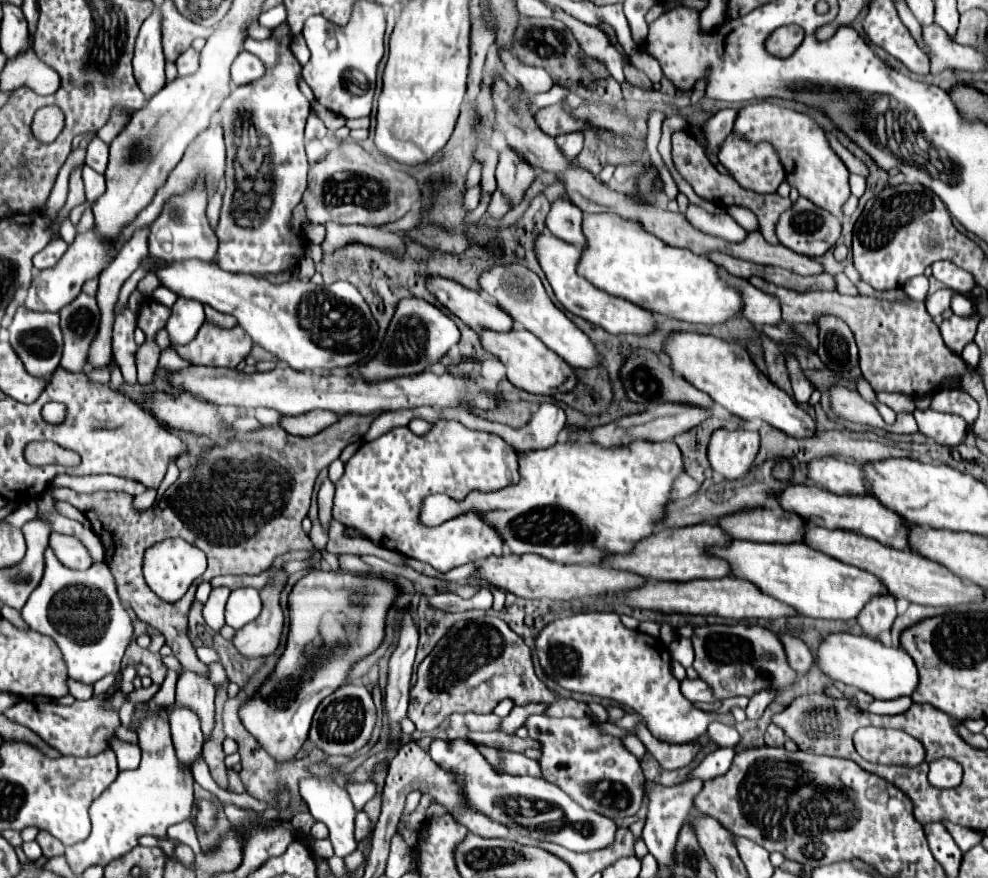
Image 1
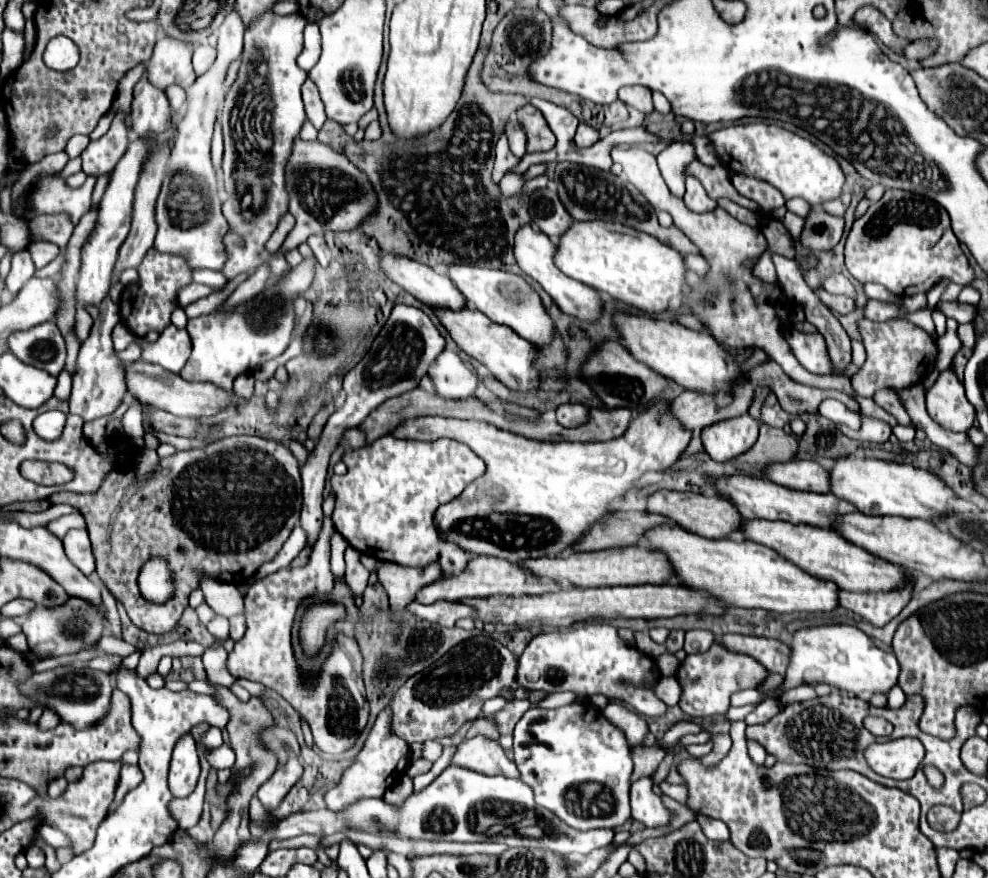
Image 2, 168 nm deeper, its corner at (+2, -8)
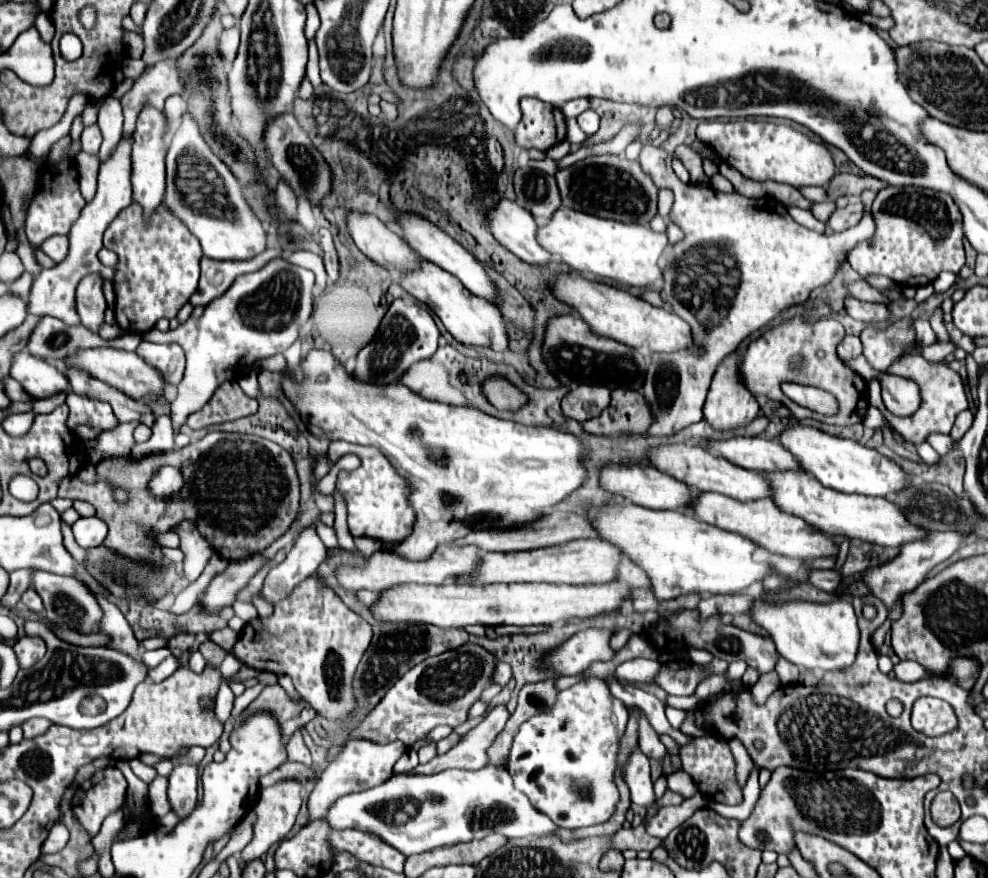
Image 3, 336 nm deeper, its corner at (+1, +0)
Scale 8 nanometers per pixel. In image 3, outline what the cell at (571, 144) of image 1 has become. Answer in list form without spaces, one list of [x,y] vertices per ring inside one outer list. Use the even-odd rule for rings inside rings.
[[[586,110],[586,112],[582,112],[580,116],[578,116],[578,126],[586,132],[586,134],[596,134],[598,132],[598,128],[600,128],[600,118],[598,118],[598,114],[594,112],[594,110]]]

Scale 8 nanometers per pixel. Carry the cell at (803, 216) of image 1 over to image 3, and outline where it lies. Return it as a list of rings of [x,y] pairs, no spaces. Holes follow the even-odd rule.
[[[852,202],[852,204],[848,204],[846,208],[836,208],[836,210],[832,212],[832,216],[828,218],[826,226],[832,228],[834,232],[848,230],[848,228],[852,228],[852,226],[856,226],[856,224],[860,222],[862,212],[864,212],[864,208],[862,208],[860,202]]]

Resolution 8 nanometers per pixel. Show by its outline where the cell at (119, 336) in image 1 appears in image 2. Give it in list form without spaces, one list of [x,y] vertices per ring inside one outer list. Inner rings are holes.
[[[119,322],[119,324],[113,328],[111,338],[113,338],[115,350],[125,350],[125,346],[129,346],[131,342],[135,342],[135,334],[131,334],[123,322]]]

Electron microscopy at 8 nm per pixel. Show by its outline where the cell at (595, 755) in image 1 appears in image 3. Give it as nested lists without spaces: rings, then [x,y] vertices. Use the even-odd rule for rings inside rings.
[[[590,678],[574,684],[568,690],[562,690],[550,710],[542,710],[542,714],[528,718],[514,736],[508,758],[508,772],[516,788],[522,790],[540,812],[558,822],[560,828],[576,830],[606,822],[614,814],[620,800],[618,788],[614,784],[614,772],[618,766],[618,742],[626,730],[626,722],[626,706],[622,700],[610,694],[608,684],[602,678]]]

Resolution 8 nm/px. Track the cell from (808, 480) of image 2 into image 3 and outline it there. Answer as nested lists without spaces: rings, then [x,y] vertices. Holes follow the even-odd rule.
[[[732,438],[712,444],[712,452],[754,472],[804,472],[798,460],[778,442],[764,438]]]

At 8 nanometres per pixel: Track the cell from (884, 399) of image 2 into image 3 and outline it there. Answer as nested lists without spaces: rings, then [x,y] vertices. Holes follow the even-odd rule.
[[[908,354],[904,358],[900,358],[896,362],[896,366],[892,366],[888,372],[892,374],[898,374],[898,376],[906,376],[906,378],[912,378],[918,386],[920,386],[920,392],[922,392],[922,406],[918,408],[918,412],[912,416],[898,417],[890,413],[881,398],[880,384],[878,380],[872,380],[868,382],[868,402],[872,406],[876,406],[884,418],[890,422],[890,428],[898,434],[902,434],[908,442],[912,444],[918,444],[918,442],[924,442],[926,436],[930,432],[942,432],[942,434],[948,434],[950,428],[954,426],[954,420],[956,416],[968,408],[968,398],[966,398],[965,385],[960,378],[958,372],[954,372],[952,368],[940,364],[940,362],[928,362],[924,360],[922,356],[914,356],[914,354]]]

